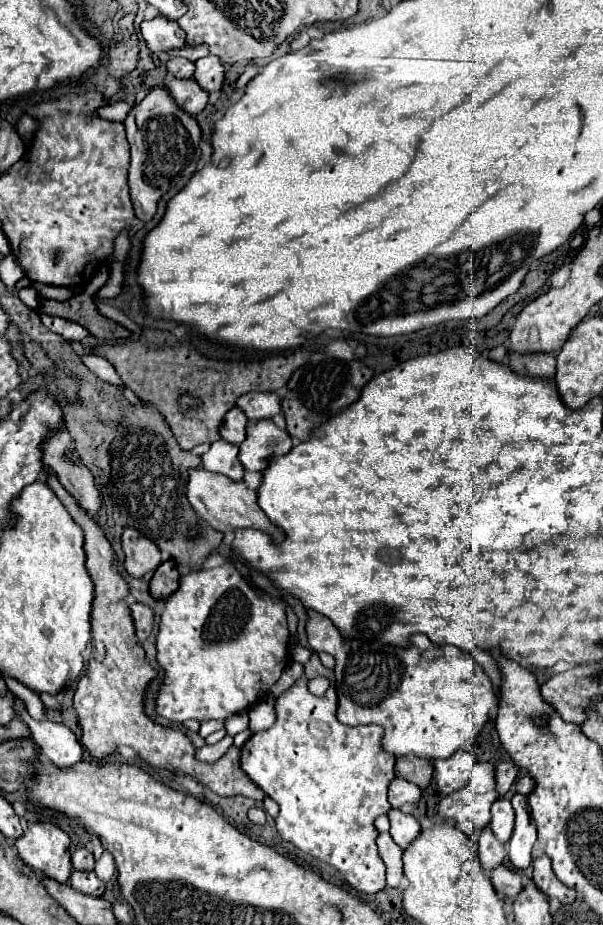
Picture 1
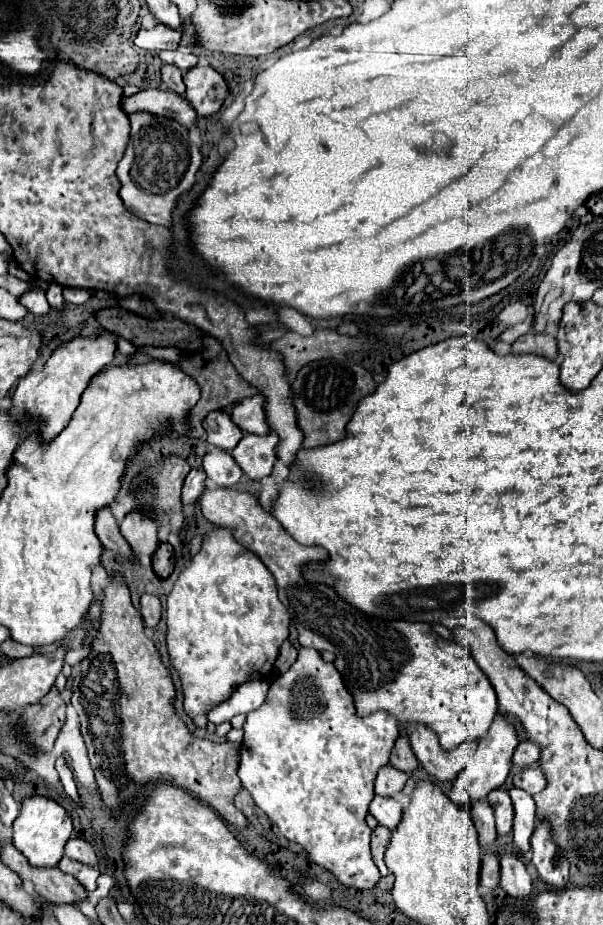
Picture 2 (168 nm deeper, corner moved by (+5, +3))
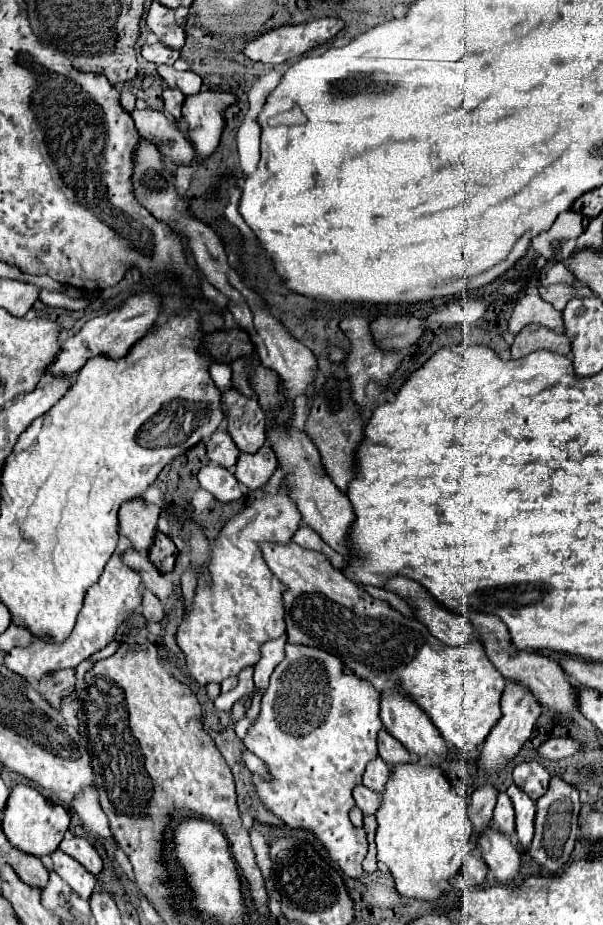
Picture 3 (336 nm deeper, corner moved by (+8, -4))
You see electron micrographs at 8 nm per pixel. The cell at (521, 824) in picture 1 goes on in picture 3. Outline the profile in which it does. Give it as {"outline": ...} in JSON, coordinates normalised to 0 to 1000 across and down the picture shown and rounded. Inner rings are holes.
{"outline":[[[846,849],[839,853],[842,862],[852,868],[856,875],[856,901],[859,901],[859,909],[872,916],[882,905],[886,905],[886,881],[889,881],[889,870],[886,866],[859,851],[859,849]]]}

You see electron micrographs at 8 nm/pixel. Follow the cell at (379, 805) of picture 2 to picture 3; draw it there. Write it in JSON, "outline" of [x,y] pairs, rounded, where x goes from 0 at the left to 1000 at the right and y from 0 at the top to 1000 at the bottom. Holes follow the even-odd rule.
{"outline":[[[590,849],[587,855],[584,855],[584,859],[587,859],[587,866],[590,866],[590,870],[600,875],[604,881],[610,881],[610,879],[620,881],[620,877],[627,877],[630,859],[620,857],[617,853],[610,853],[610,851],[604,851],[604,849]]]}

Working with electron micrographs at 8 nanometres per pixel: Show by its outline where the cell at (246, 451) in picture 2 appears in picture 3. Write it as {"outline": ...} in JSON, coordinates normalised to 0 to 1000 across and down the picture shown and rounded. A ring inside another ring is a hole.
{"outline":[[[441,479],[428,490],[421,492],[408,492],[408,490],[398,490],[395,494],[395,501],[391,501],[391,518],[398,522],[405,522],[411,529],[425,531],[425,529],[434,529],[454,507],[461,503],[461,496],[458,496],[458,490],[451,488],[451,483]]]}

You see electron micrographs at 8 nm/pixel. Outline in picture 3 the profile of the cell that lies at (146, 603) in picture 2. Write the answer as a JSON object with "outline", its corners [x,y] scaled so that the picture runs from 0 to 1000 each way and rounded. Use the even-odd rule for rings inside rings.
{"outline":[[[235,637],[235,665],[242,667],[242,671],[269,671],[272,669],[272,656],[265,652],[265,648],[249,639],[249,637]]]}

